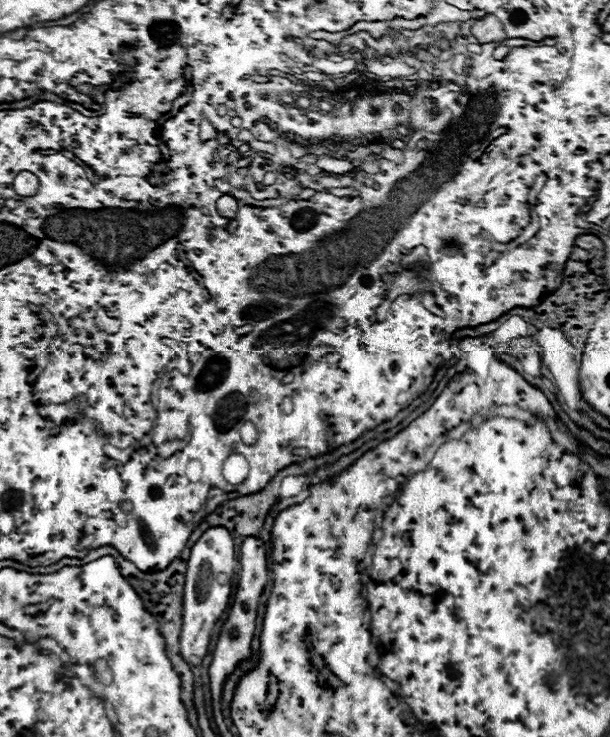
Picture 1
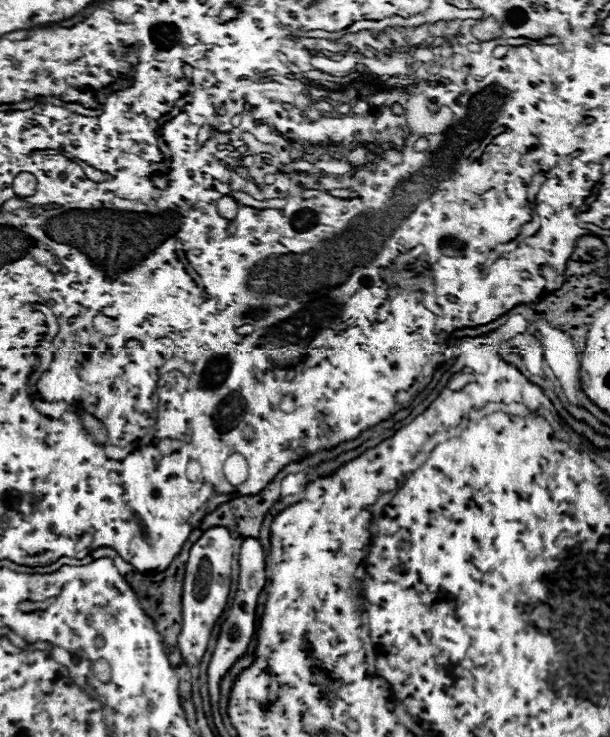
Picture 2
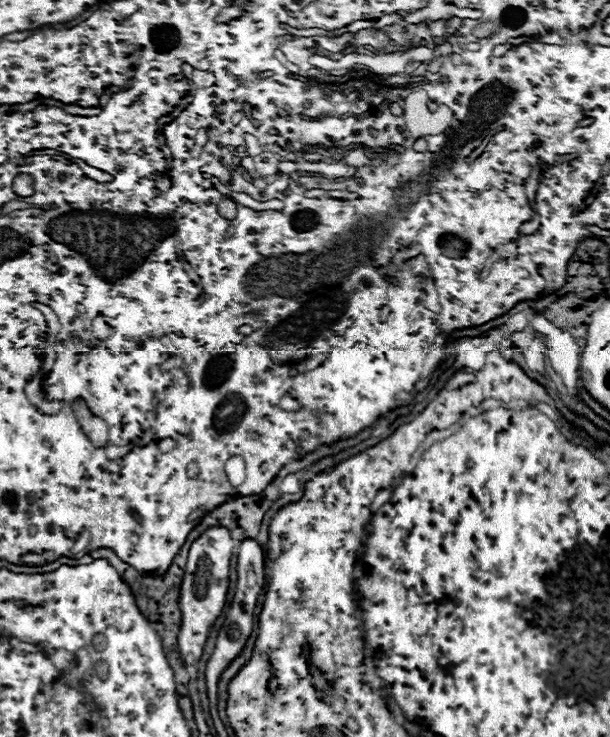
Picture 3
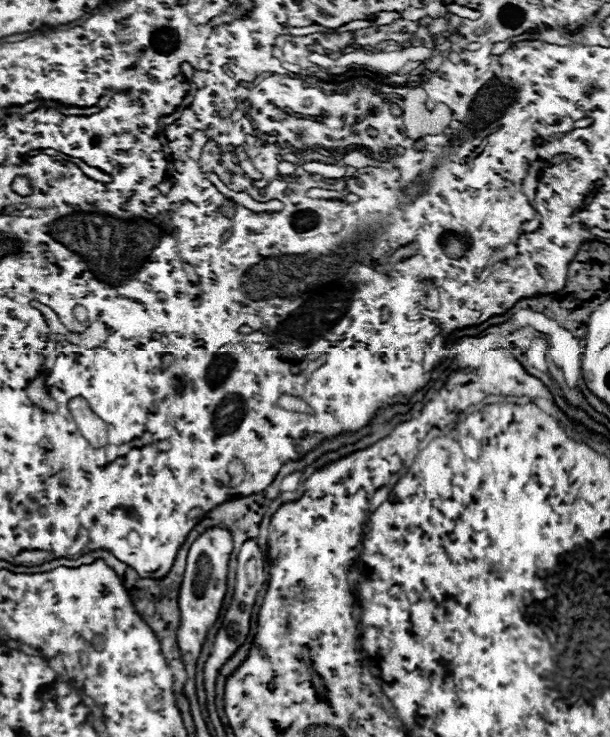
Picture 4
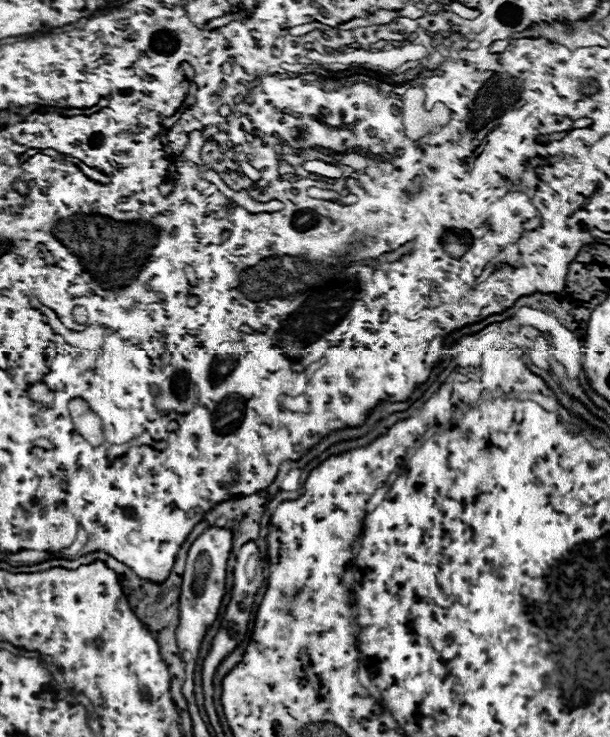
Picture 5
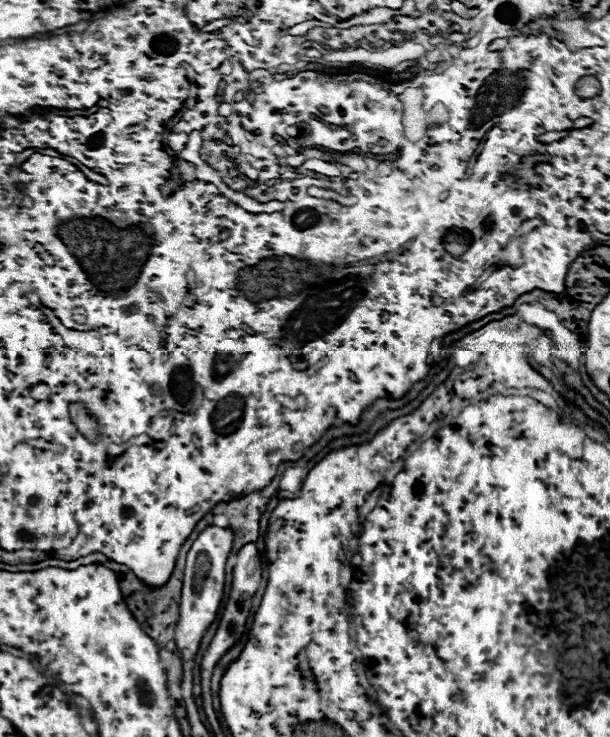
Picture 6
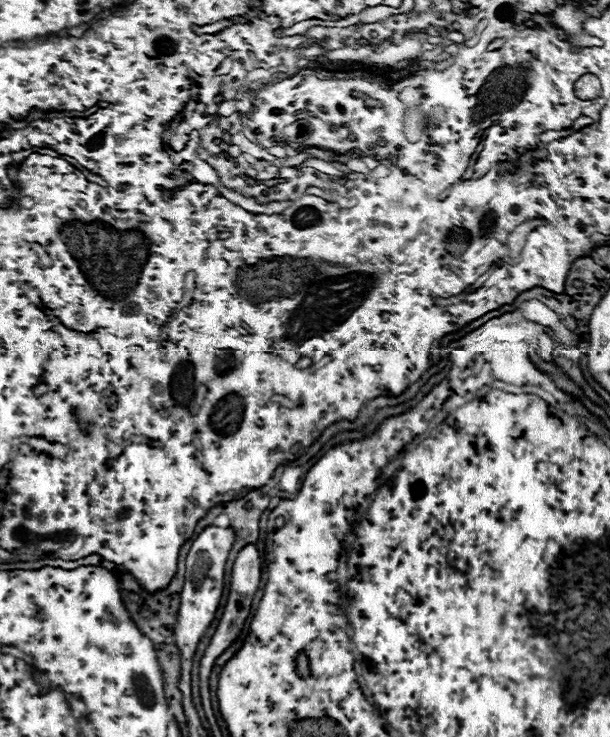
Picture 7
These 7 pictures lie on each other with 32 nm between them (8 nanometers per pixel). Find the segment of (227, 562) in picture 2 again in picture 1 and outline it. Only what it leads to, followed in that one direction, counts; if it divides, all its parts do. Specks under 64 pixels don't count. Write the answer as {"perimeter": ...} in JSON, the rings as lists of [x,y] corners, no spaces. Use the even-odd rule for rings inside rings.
{"perimeter":[[[220,526],[206,530],[190,550],[182,596],[182,632],[178,640],[180,654],[190,666],[198,666],[202,660],[194,658],[204,658],[208,652],[212,628],[228,606],[228,598],[232,592],[232,572],[234,572],[234,538],[226,528]]]}

